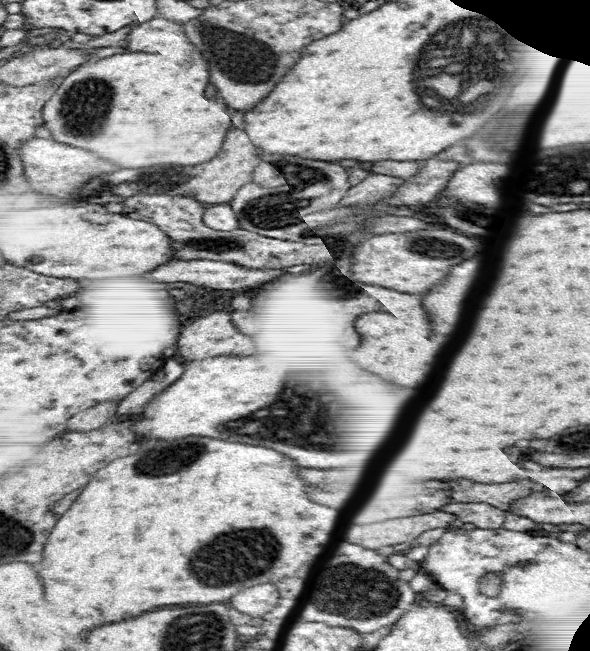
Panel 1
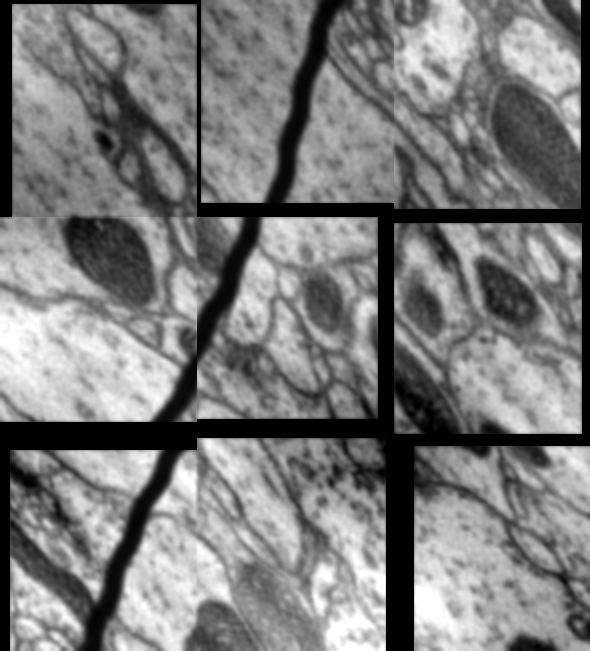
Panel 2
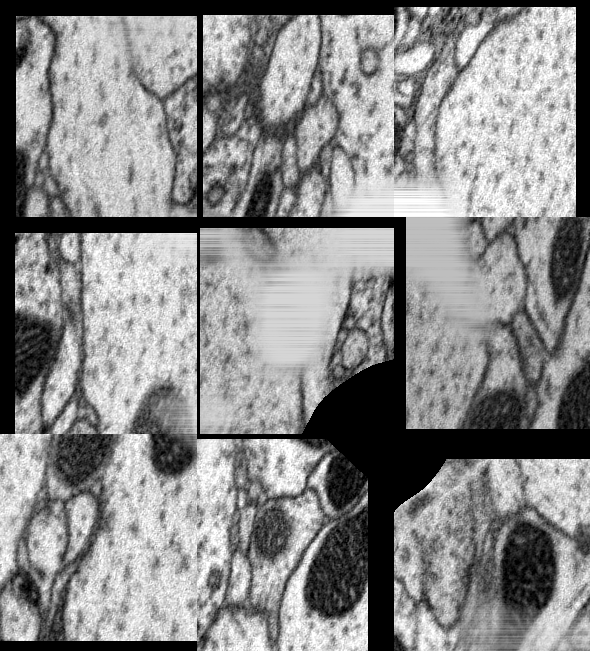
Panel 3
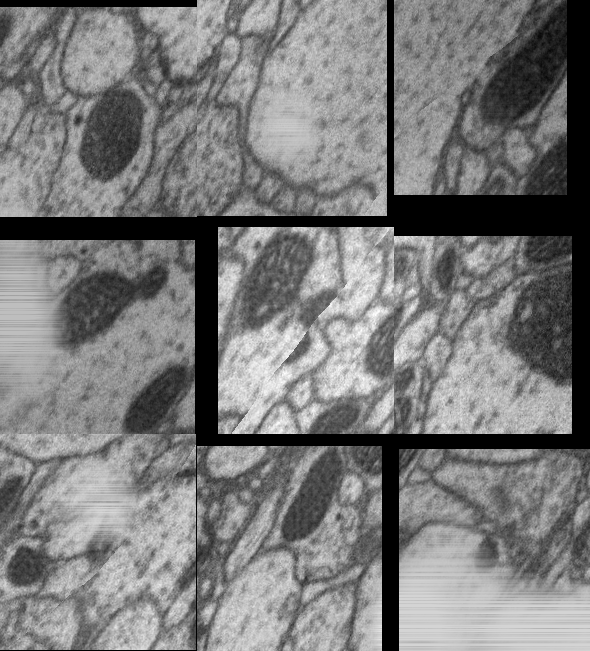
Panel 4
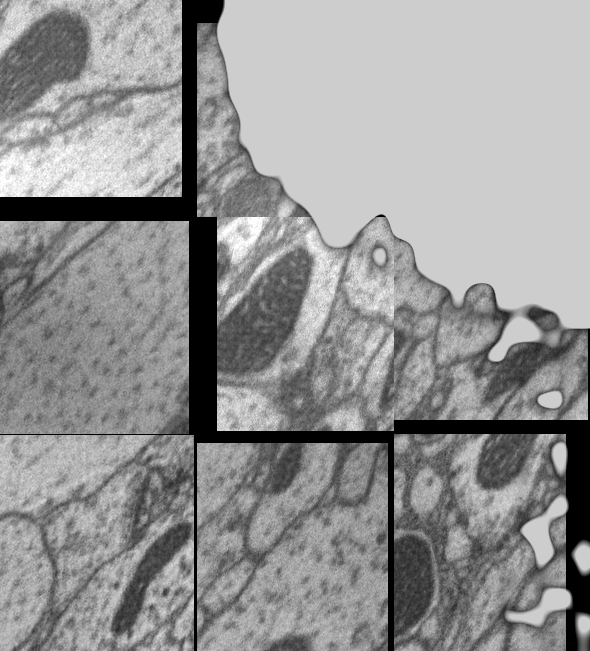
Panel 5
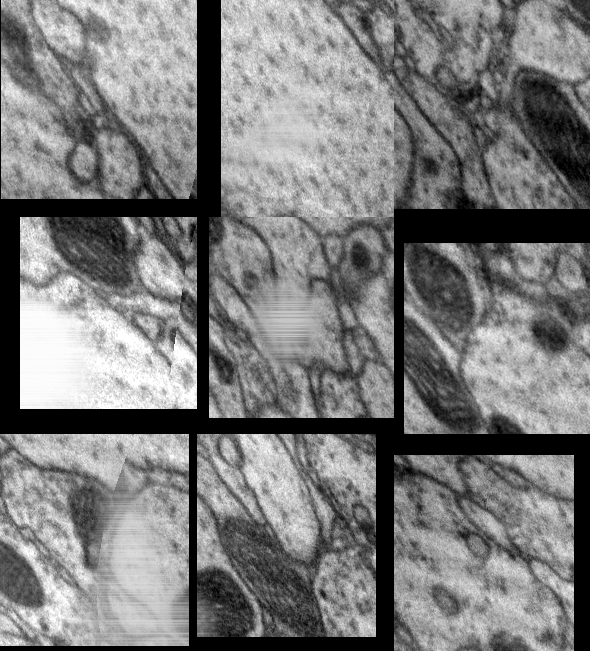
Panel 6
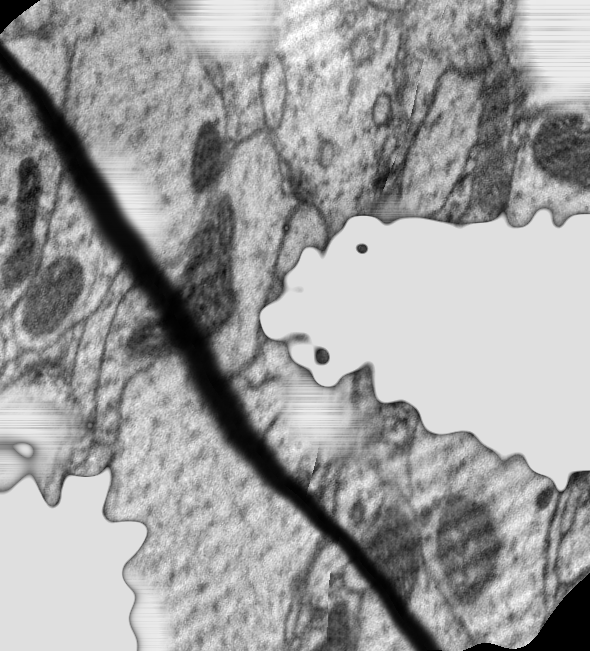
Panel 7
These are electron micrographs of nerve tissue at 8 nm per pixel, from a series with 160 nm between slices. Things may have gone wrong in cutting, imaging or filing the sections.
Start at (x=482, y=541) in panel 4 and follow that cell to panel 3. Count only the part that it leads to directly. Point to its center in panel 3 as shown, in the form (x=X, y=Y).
(x=336, y=635)

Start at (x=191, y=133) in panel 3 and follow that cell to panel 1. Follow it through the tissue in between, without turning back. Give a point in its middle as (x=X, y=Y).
(x=248, y=44)

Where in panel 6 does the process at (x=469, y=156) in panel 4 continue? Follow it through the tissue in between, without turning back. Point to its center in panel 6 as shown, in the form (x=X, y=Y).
(x=121, y=173)

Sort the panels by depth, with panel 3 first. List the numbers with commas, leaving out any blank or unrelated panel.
3, 5, 2, 6, 7, 1, 4

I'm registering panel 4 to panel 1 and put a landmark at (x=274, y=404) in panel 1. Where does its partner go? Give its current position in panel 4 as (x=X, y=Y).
(x=257, y=334)

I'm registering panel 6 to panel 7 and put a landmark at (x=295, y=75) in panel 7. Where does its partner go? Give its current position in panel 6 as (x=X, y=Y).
(x=461, y=533)

